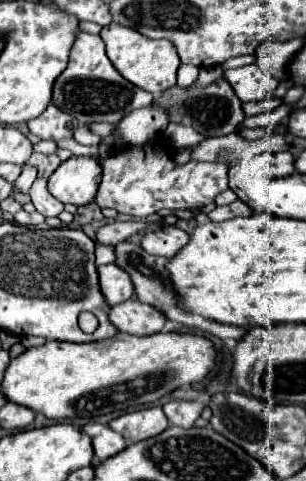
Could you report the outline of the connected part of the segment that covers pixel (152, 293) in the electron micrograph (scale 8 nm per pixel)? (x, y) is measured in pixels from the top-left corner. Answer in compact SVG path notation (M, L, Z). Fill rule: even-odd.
M122 241L122 243L114 245L114 255L116 255L114 263L130 275L132 285L134 285L134 295L136 295L136 299L140 299L142 303L148 303L148 305L160 309L170 321L178 321L178 323L182 323L182 325L186 325L186 327L196 327L196 329L208 331L208 333L212 333L212 335L216 335L216 337L220 337L220 339L236 339L236 341L238 341L238 339L242 337L242 333L246 331L246 329L242 329L242 327L228 327L228 325L212 323L212 321L208 321L208 319L200 319L200 317L196 317L196 315L192 315L192 313L180 311L180 309L176 307L176 293L172 291L172 285L168 283L168 271L166 271L166 259L164 259L164 257L148 255L140 245L130 243L130 241Z

